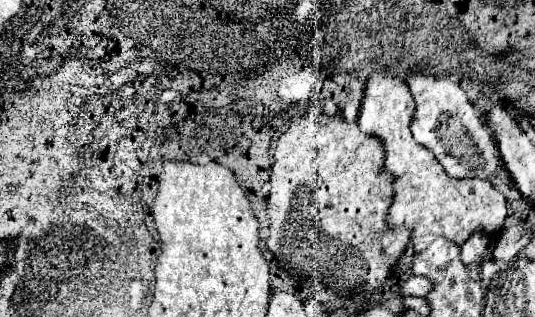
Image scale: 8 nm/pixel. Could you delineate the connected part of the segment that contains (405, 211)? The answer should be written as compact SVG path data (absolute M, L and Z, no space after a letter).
M373 72L365 84L365 96L359 112L359 128L363 134L381 140L385 150L383 170L393 176L393 202L385 216L389 228L409 228L409 244L413 256L419 256L435 238L443 236L457 246L465 244L475 232L487 236L499 236L505 228L505 196L489 182L481 178L453 178L449 176L437 158L411 136L411 122L415 116L415 102L407 84L391 74Z

